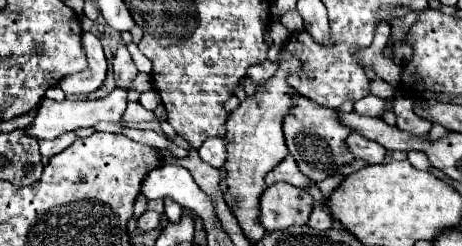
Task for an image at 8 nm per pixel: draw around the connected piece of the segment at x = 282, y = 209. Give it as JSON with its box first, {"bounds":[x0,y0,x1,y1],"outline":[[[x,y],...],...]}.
{"bounds":[259,182,313,230],"outline":[[[277,182],[273,186],[269,186],[259,200],[259,224],[267,230],[285,230],[287,226],[295,226],[295,224],[307,224],[309,214],[313,210],[313,198],[305,188],[295,188],[287,182]]]}

